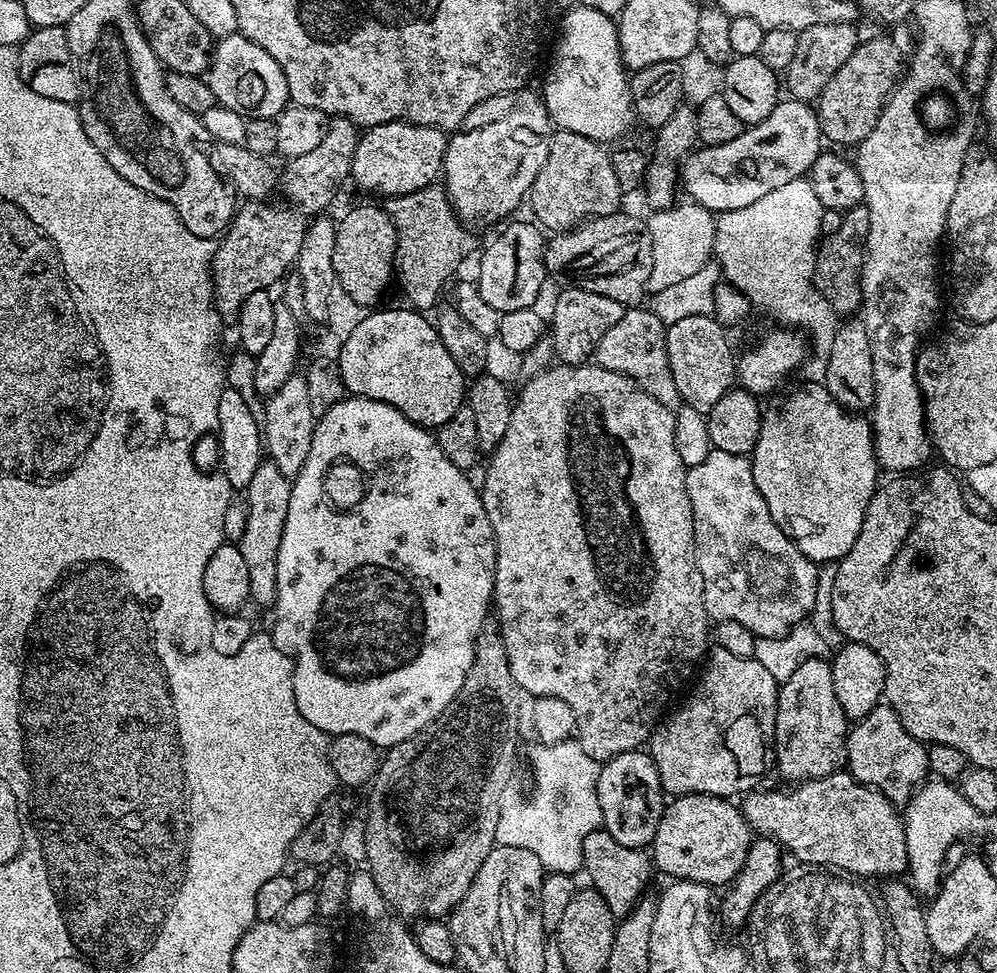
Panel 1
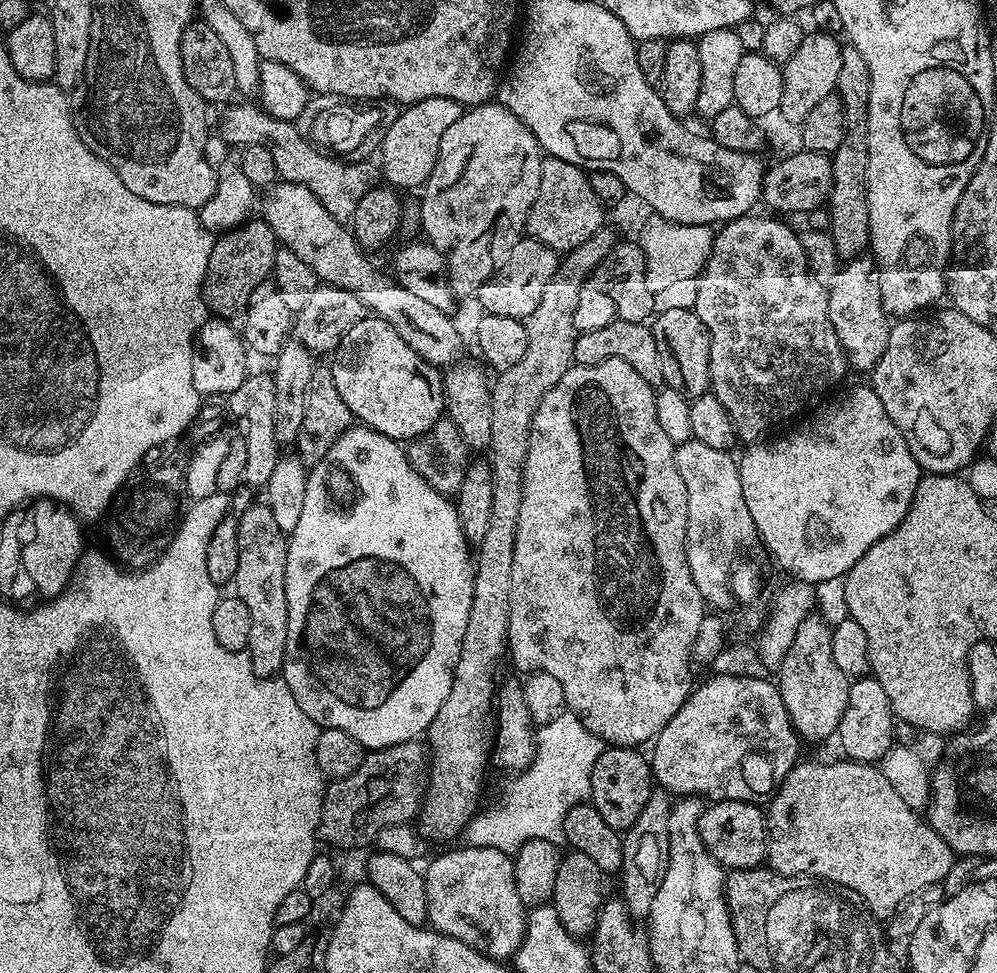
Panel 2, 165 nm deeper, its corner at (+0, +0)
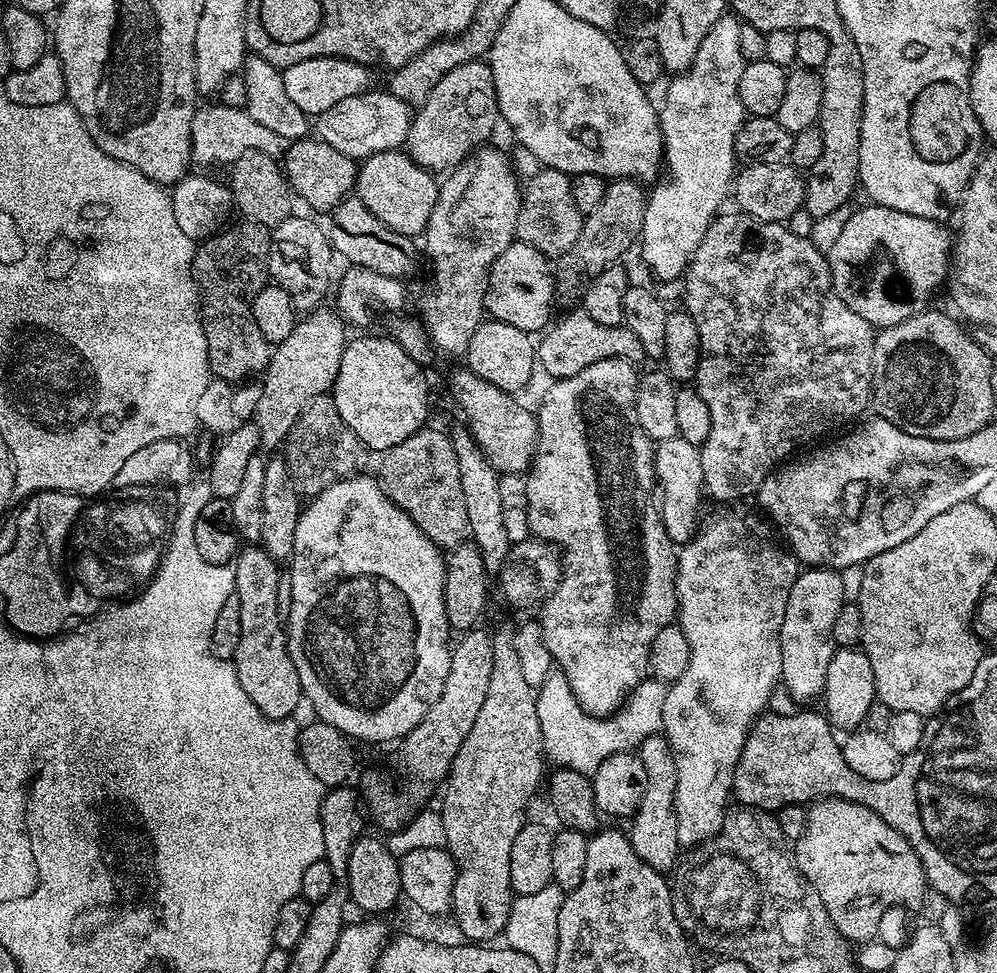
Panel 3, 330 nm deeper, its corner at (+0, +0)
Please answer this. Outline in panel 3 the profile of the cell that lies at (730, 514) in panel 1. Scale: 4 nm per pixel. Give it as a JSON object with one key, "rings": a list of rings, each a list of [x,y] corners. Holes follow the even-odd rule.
{"rings":[[[681,436],[659,441],[656,449],[656,479],[659,491],[664,491],[664,500],[659,505],[660,519],[670,526],[672,543],[683,546],[696,535],[696,511],[700,508],[700,492],[705,491],[702,478],[702,458],[700,449],[695,444],[686,442]]]}

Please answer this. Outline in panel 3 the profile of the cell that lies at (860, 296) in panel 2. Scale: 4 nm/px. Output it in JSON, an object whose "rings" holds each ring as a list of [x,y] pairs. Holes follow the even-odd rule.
{"rings":[[[881,204],[865,205],[853,211],[840,237],[826,253],[826,259],[838,298],[854,314],[862,314],[873,329],[893,328],[915,312],[925,311],[932,291],[945,283],[954,236],[944,229],[941,221],[902,214],[902,210]]]}

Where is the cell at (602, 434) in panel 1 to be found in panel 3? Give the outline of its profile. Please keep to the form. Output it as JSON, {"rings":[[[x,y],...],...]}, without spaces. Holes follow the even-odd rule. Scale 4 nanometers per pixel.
{"rings":[[[606,358],[602,362],[594,362],[594,366],[586,366],[578,374],[574,374],[565,380],[557,380],[549,383],[548,393],[540,404],[540,412],[536,416],[536,455],[532,459],[532,467],[527,473],[528,479],[528,528],[533,537],[538,540],[549,540],[557,548],[562,550],[564,573],[560,579],[558,590],[539,605],[538,623],[546,646],[550,650],[555,665],[564,677],[570,682],[572,693],[576,695],[577,702],[592,716],[611,716],[621,707],[625,699],[629,699],[630,693],[649,679],[650,669],[648,655],[652,649],[654,638],[658,638],[658,630],[662,630],[667,624],[673,623],[678,616],[676,602],[676,558],[677,549],[672,543],[669,529],[660,519],[658,500],[652,497],[658,488],[656,479],[656,449],[654,442],[642,430],[638,422],[638,410],[636,409],[636,385],[638,372],[635,372],[633,361],[619,360],[618,358]]]}

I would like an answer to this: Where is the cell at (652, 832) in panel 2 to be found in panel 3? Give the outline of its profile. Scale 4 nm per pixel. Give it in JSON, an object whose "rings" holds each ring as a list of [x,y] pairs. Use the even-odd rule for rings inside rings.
{"rings":[[[650,734],[640,743],[638,755],[642,767],[646,770],[646,794],[636,815],[631,817],[630,839],[634,850],[642,862],[654,866],[654,870],[665,874],[671,873],[678,864],[682,845],[678,842],[678,822],[674,810],[674,790],[678,786],[678,770],[674,766],[668,738],[663,734]]]}

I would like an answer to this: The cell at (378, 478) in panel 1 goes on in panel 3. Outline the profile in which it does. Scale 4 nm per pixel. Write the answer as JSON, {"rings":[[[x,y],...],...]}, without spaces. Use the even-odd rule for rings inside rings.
{"rings":[[[357,474],[348,476],[345,480],[334,482],[326,490],[322,490],[317,496],[311,497],[307,501],[306,507],[301,511],[298,518],[298,526],[294,530],[294,550],[292,551],[292,559],[290,561],[290,575],[292,578],[292,590],[290,599],[286,604],[286,631],[288,634],[288,652],[292,655],[294,666],[298,670],[298,682],[300,690],[305,701],[312,703],[312,708],[316,711],[315,715],[319,719],[324,720],[330,726],[334,726],[341,732],[343,736],[351,738],[353,741],[370,740],[372,742],[384,742],[386,740],[403,741],[406,734],[410,734],[410,730],[414,730],[414,726],[418,726],[422,722],[422,718],[426,718],[426,710],[430,710],[430,706],[434,706],[434,702],[438,702],[438,698],[442,694],[442,686],[446,686],[446,674],[450,674],[450,629],[448,627],[448,619],[446,618],[446,606],[444,605],[444,565],[445,557],[442,555],[441,549],[437,548],[434,541],[426,536],[423,530],[405,514],[404,509],[400,508],[389,496],[384,493],[384,487],[380,485],[379,479],[375,475],[364,476],[365,474]]]}

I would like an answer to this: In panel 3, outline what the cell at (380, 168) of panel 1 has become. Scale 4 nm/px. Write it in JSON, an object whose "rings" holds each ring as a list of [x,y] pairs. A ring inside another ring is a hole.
{"rings":[[[483,59],[466,61],[455,66],[440,82],[424,104],[415,109],[408,131],[406,151],[408,157],[427,172],[451,173],[464,163],[477,148],[487,145],[501,119],[498,94],[494,90],[491,63]]]}

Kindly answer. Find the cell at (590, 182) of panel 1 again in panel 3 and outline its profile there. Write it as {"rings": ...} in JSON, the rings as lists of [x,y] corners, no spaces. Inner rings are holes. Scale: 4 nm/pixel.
{"rings":[[[541,167],[523,185],[520,197],[520,213],[516,223],[516,240],[521,244],[534,246],[544,256],[558,258],[574,242],[578,242],[578,234],[582,234],[585,213],[578,210],[578,202],[574,202],[572,176],[562,170]]]}

